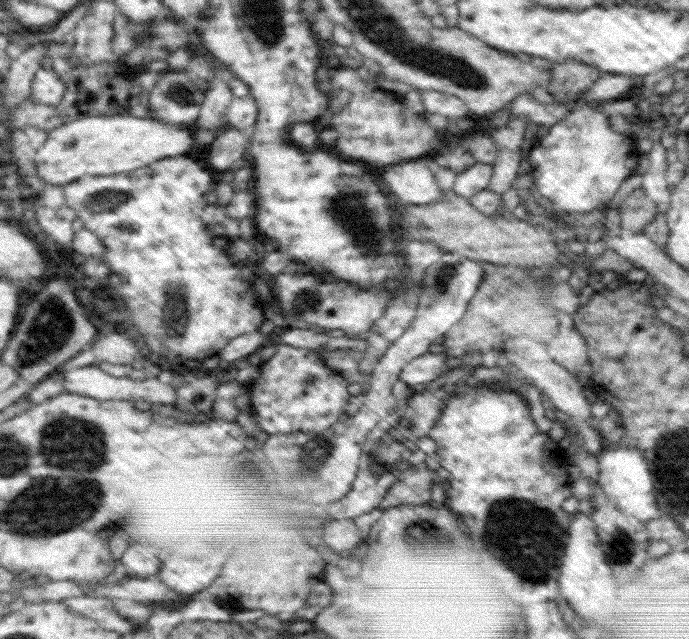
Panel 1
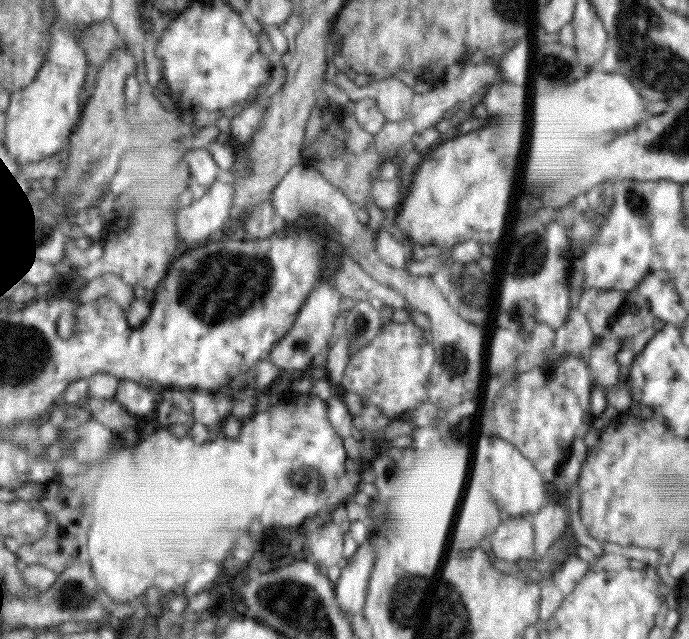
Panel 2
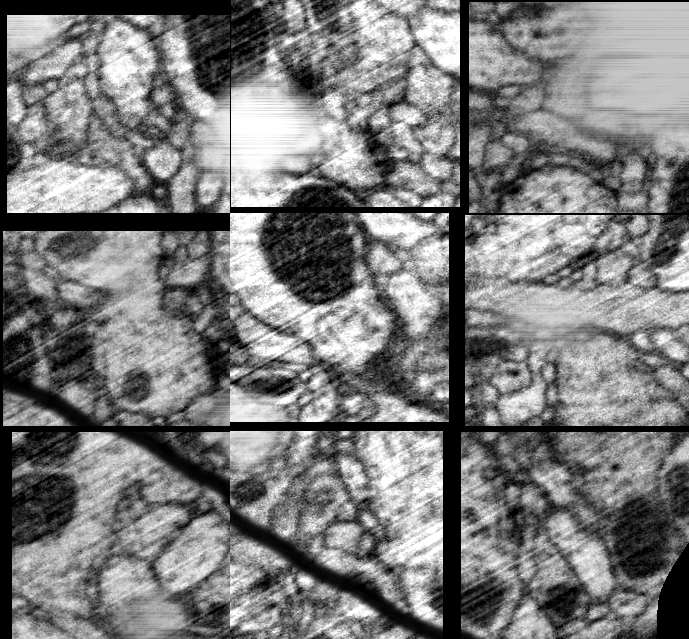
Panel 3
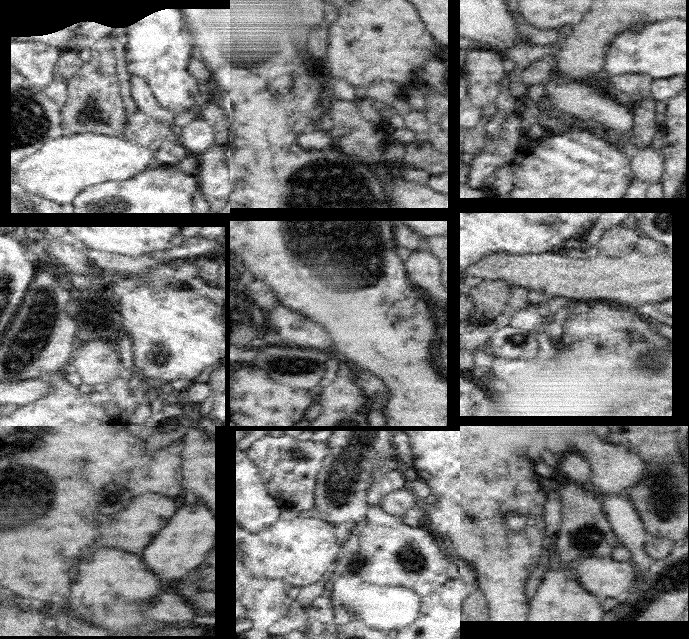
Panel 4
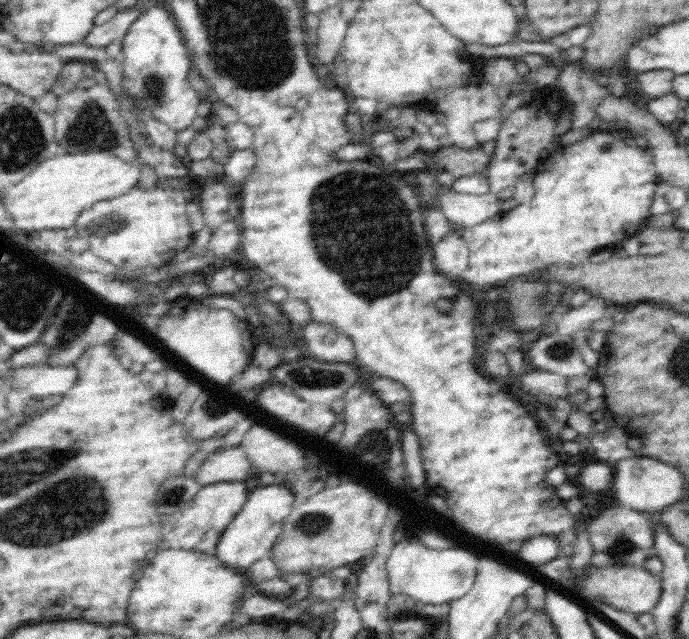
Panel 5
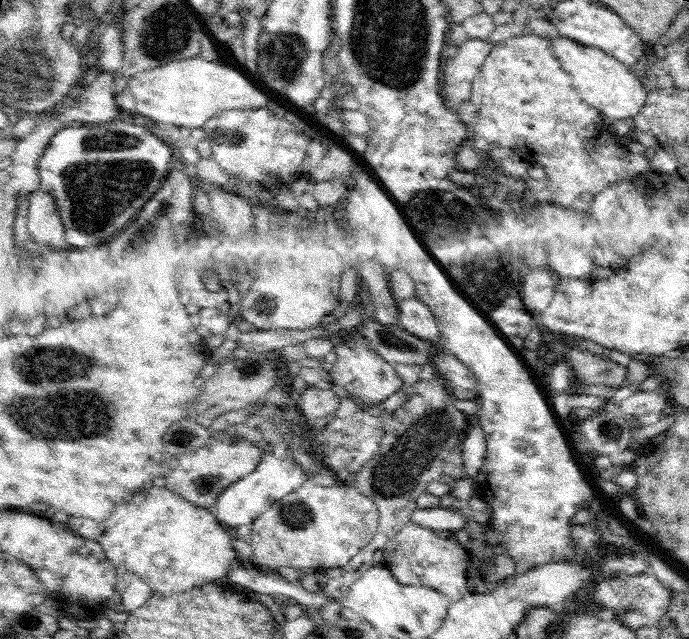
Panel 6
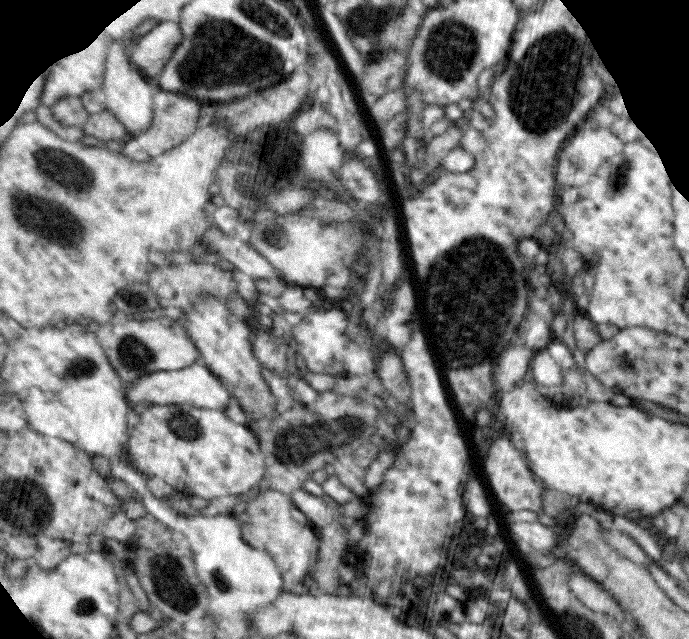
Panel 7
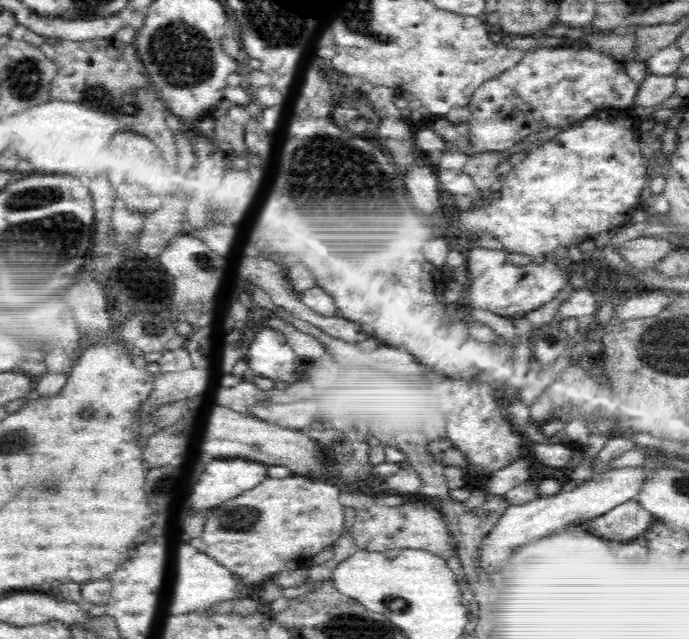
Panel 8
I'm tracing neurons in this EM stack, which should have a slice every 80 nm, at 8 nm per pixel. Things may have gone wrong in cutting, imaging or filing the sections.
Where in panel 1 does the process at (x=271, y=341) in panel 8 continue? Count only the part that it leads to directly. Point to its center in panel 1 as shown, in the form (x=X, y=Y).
(x=293, y=393)

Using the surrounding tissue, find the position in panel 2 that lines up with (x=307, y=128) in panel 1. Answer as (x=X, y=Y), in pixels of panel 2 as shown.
(x=129, y=321)

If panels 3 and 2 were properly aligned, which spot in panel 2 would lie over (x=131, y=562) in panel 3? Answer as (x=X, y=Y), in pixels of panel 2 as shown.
(x=502, y=531)

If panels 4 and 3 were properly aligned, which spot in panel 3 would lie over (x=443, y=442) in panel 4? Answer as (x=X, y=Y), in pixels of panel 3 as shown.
(x=392, y=469)

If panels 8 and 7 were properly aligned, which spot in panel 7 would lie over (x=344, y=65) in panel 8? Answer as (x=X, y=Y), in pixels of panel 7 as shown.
(x=568, y=216)

